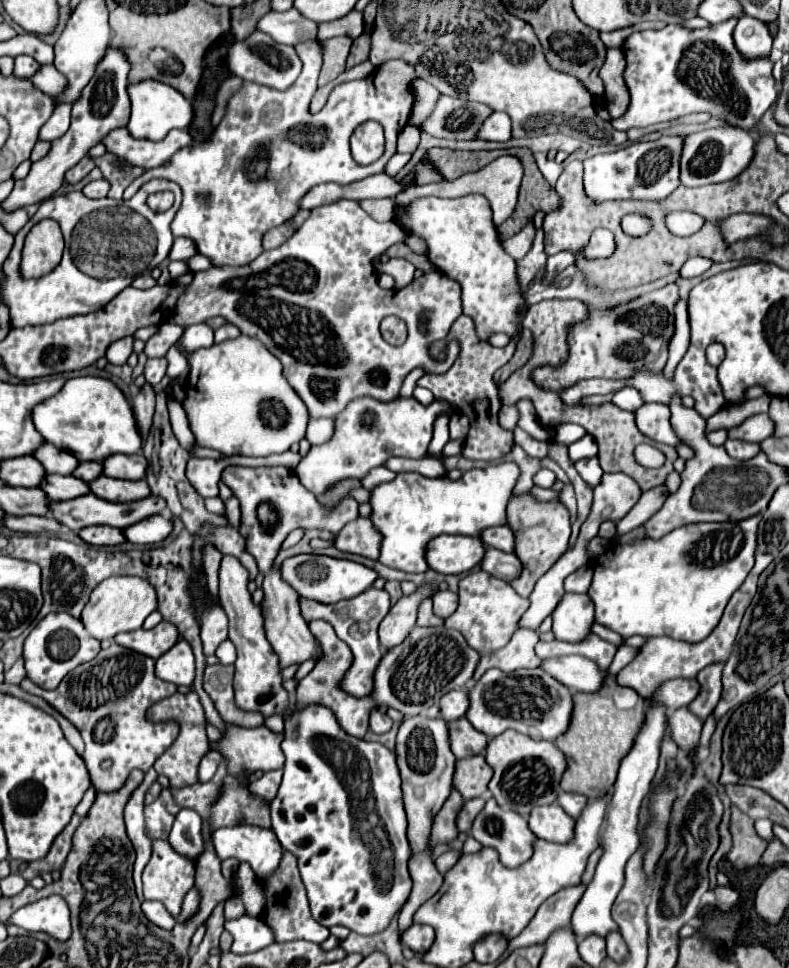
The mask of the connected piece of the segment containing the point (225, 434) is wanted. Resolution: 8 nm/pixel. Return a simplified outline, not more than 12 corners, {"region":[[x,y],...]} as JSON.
{"region":[[256,338],[194,350],[200,446],[270,456],[308,410]]}

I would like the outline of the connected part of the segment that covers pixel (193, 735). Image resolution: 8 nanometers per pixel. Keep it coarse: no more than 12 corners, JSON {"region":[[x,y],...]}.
{"region":[[196,692],[156,702],[152,722],[174,720],[180,734],[154,770],[182,788],[196,782],[210,750]]}

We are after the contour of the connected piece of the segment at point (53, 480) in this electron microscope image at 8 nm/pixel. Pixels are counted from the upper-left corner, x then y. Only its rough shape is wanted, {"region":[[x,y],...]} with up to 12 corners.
{"region":[[60,474],[44,476],[40,488],[50,500],[88,494],[86,482]]}

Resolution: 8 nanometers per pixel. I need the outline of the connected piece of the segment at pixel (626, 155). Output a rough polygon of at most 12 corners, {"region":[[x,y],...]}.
{"region":[[682,138],[584,160],[592,202],[660,202],[680,184]]}

